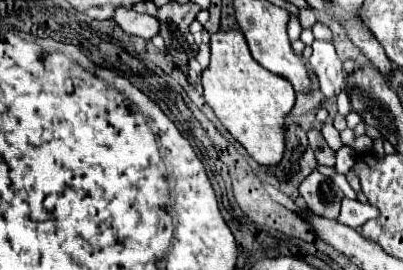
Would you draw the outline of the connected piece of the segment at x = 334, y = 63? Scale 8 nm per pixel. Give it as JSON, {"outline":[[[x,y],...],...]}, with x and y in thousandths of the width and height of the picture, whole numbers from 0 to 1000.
{"outline":[[[777,156],[777,200],[767,215],[767,244],[782,267],[792,296],[792,333],[806,363],[821,363],[826,348],[841,348],[846,319],[856,311],[851,274],[851,230],[841,222],[826,163],[816,156]]]}

